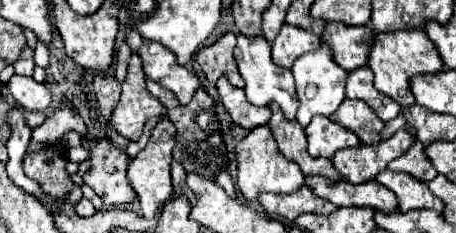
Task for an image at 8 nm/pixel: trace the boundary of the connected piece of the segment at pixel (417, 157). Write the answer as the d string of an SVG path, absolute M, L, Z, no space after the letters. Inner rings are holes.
M415 141L405 155L391 161L389 169L409 173L409 175L417 177L419 181L431 181L437 175L437 171L433 169L433 163L425 155L425 147L419 141Z

